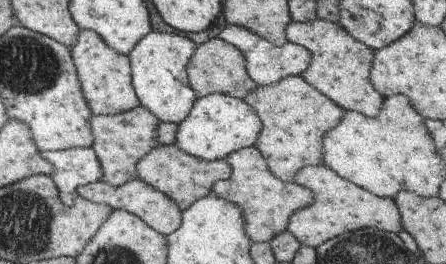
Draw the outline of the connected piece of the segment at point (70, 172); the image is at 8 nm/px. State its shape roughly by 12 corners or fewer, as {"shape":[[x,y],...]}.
{"shape":[[91,147],[44,151],[62,201],[104,177]]}

